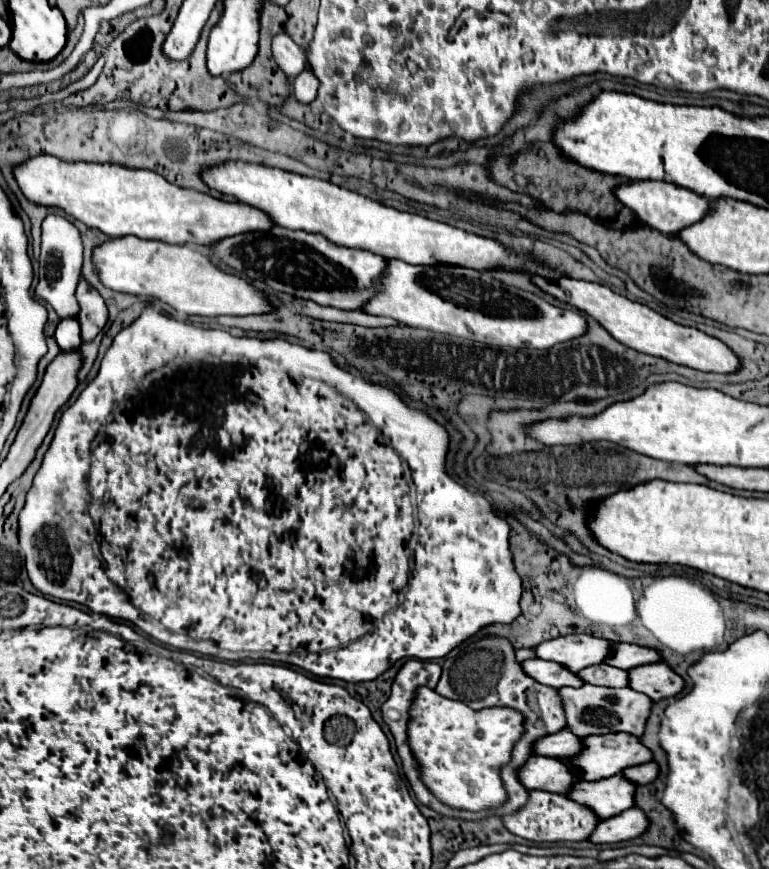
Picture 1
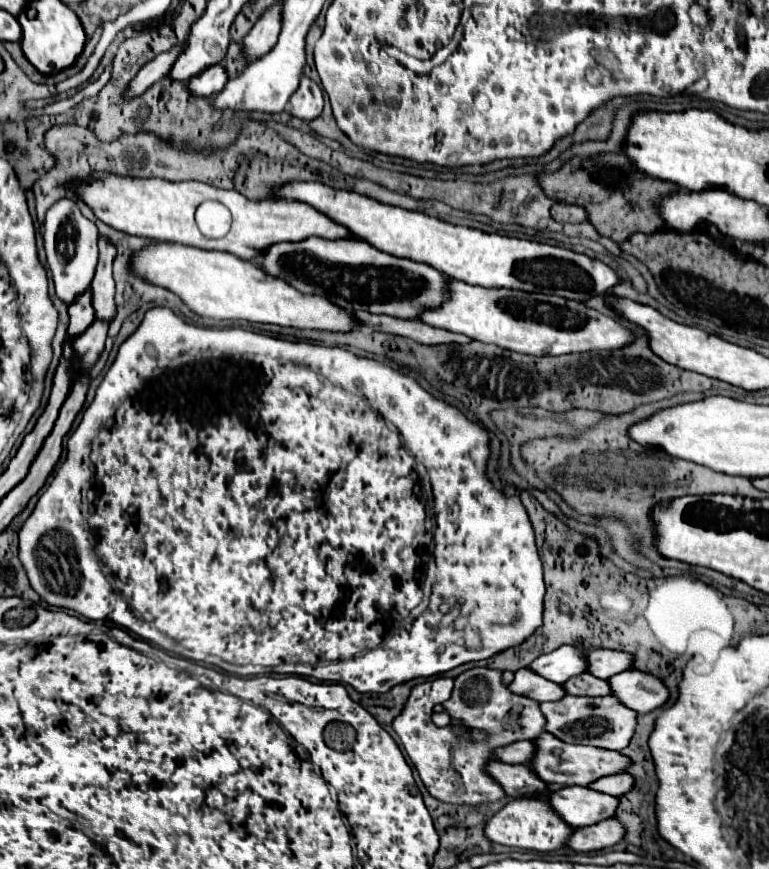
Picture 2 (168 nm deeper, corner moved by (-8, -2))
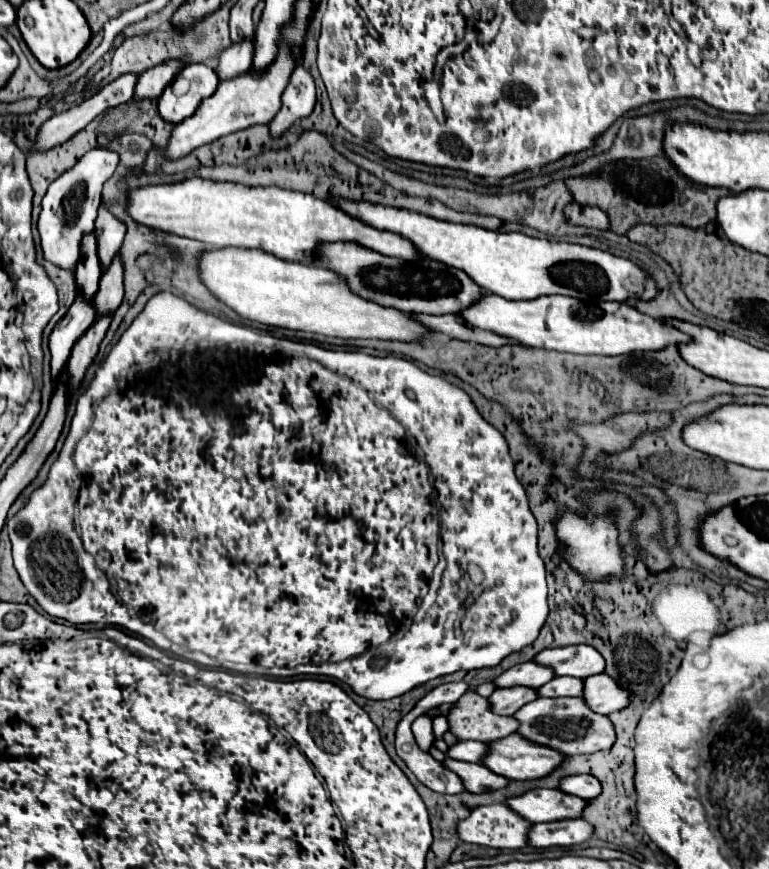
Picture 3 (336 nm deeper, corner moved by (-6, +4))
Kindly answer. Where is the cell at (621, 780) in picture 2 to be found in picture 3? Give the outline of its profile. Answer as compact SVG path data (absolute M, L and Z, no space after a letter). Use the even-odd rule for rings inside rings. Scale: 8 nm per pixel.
M575 774L575 776L567 776L561 780L559 788L563 792L581 796L585 800L593 800L595 796L601 794L601 782L595 776L587 776L587 774Z

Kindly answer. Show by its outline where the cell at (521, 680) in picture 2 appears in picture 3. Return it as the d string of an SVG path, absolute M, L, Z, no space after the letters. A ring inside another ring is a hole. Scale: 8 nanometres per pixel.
M497 688L491 696L489 702L497 714L511 716L515 714L521 706L537 698L535 688Z

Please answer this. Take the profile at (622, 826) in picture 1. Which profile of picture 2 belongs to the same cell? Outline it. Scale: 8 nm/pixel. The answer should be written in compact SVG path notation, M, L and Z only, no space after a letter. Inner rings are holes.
M613 818L601 820L593 826L583 826L571 832L565 846L575 852L595 852L603 848L611 848L623 840L623 826Z

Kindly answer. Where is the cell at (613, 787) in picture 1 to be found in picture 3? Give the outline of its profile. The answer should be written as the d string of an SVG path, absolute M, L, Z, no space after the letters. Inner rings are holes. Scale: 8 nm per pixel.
M535 788L525 792L523 796L509 798L507 804L523 818L537 824L565 818L581 818L587 800L581 800L579 796L569 796L567 792L559 792L559 788Z

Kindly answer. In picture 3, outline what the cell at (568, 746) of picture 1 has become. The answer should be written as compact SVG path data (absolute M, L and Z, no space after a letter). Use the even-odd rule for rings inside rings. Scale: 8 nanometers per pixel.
M459 742L447 750L449 758L467 760L467 762L481 762L485 758L485 752L489 748L489 742Z

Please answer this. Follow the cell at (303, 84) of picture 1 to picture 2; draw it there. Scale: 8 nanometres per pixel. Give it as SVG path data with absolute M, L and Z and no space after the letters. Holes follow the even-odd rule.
M301 82L289 98L289 114L301 120L313 120L323 110L323 92L315 82Z

